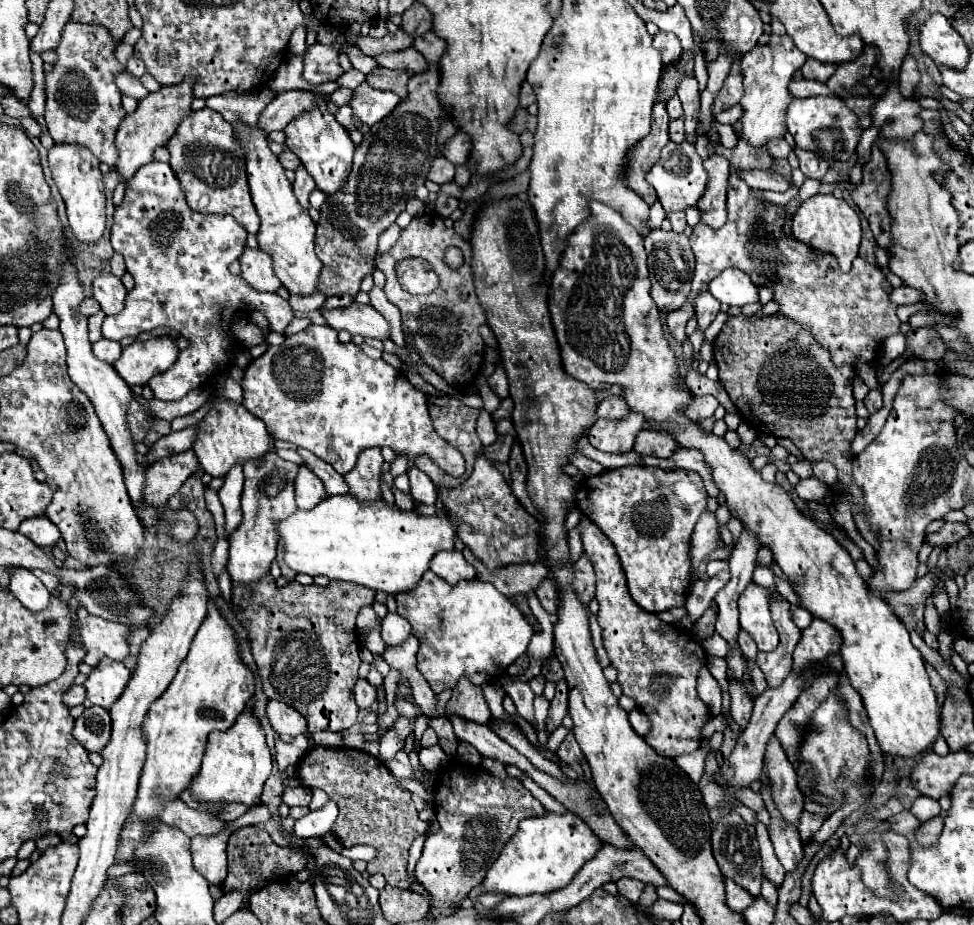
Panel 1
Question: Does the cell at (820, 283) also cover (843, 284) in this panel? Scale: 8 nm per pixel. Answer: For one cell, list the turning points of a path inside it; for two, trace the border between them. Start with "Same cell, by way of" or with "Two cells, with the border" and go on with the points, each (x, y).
Same cell, by way of (832, 276)

